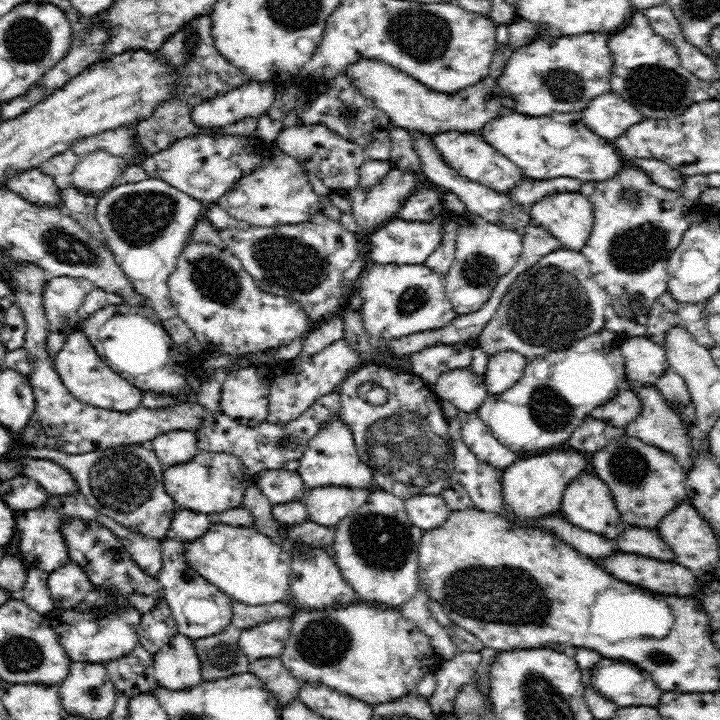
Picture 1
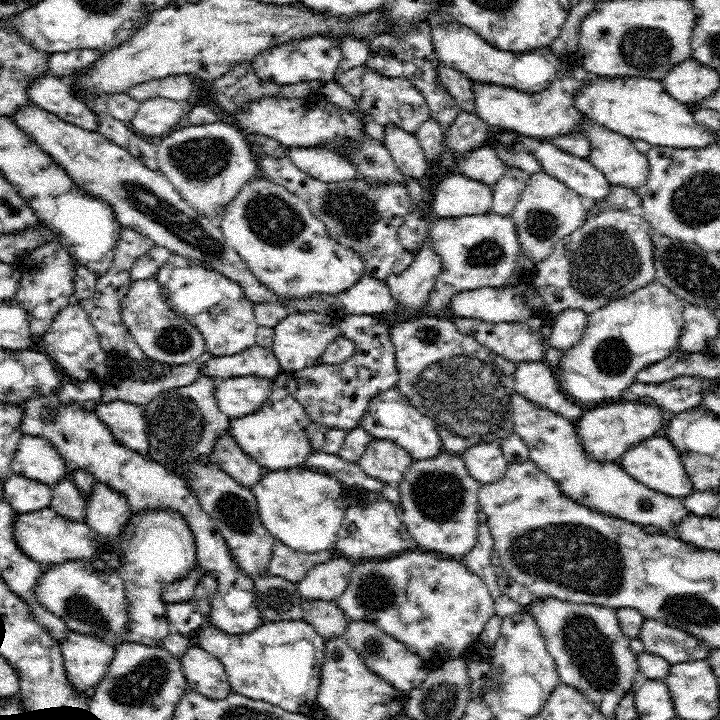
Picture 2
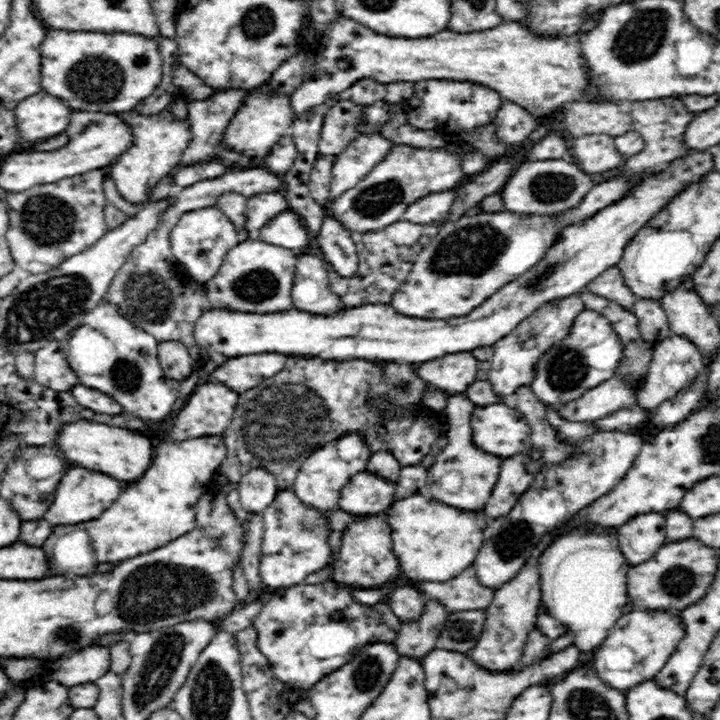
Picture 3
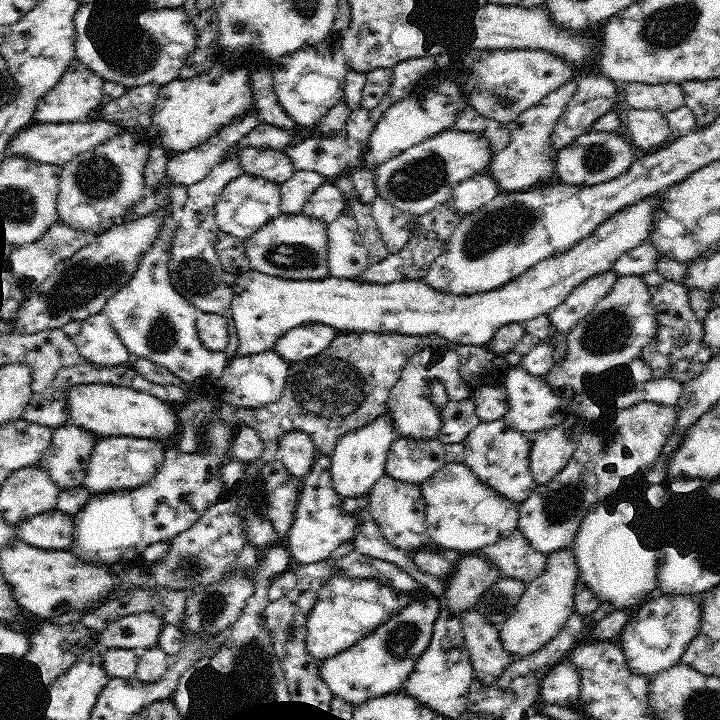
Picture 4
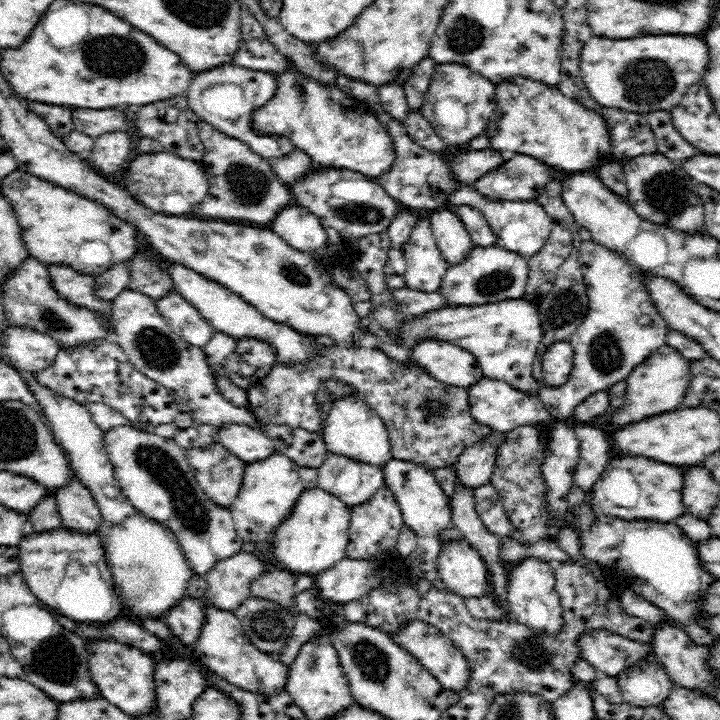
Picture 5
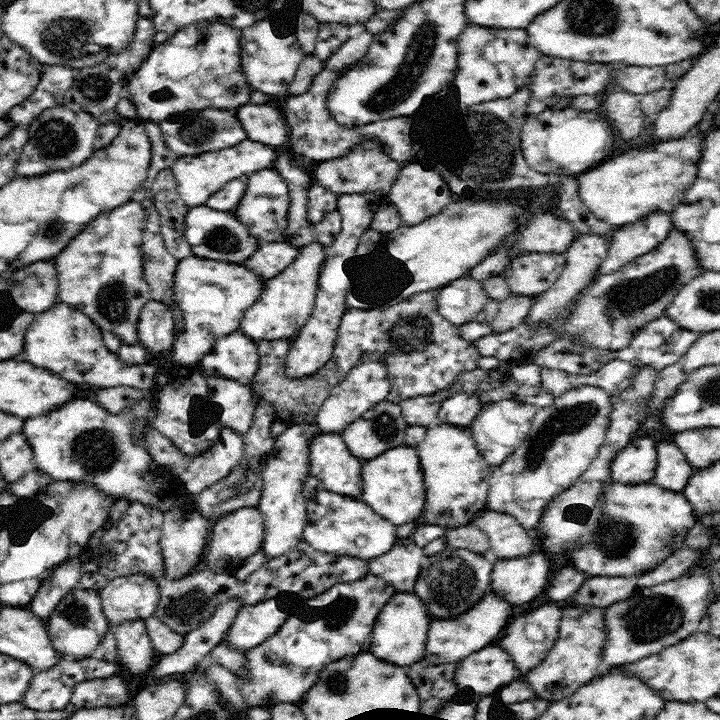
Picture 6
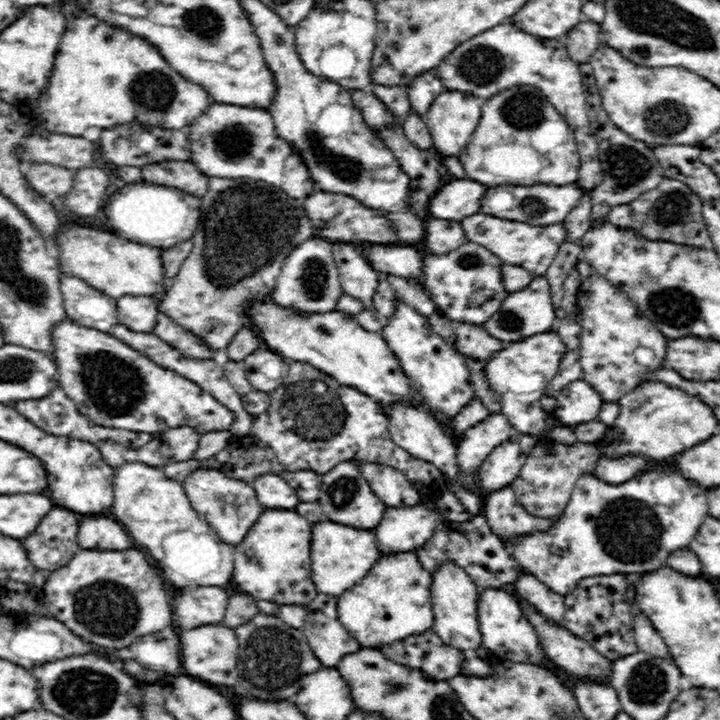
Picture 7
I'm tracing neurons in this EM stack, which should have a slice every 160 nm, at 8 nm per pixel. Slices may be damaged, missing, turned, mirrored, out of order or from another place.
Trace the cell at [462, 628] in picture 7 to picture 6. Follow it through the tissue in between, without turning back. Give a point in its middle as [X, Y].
[284, 510]

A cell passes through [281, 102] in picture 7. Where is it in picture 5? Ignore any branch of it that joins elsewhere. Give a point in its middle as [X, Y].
[338, 131]

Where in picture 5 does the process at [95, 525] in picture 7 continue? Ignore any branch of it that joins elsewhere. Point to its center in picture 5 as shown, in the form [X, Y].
[80, 513]

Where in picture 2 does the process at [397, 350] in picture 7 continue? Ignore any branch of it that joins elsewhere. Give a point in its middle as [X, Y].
[518, 342]

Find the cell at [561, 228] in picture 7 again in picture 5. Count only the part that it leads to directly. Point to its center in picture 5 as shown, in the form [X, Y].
[523, 226]

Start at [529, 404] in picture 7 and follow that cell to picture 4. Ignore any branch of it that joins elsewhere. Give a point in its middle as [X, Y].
[263, 307]

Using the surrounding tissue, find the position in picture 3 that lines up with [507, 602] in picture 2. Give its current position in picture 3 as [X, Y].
[237, 635]

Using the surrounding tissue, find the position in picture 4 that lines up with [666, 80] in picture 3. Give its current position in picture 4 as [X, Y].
[712, 56]

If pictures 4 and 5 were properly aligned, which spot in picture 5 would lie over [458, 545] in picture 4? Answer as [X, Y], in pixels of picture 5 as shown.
[304, 571]

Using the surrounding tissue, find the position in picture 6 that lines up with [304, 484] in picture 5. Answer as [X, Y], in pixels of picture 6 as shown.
[417, 443]

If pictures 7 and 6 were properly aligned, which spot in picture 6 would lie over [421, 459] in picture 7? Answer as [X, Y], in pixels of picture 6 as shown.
[303, 382]

